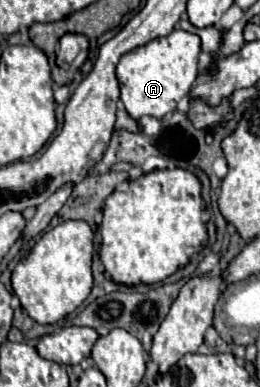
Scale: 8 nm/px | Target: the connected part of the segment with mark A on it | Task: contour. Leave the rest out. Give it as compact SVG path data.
M174 29L170 35L158 37L126 53L116 67L116 77L120 83L120 101L128 115L138 121L144 115L162 119L164 115L174 113L178 101L190 93L198 77L198 55L200 37L182 29Z

